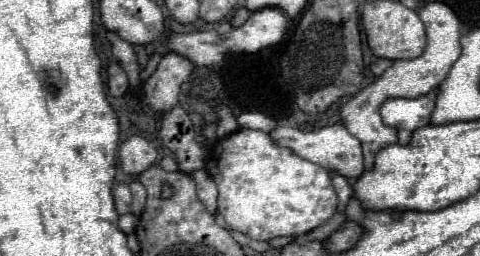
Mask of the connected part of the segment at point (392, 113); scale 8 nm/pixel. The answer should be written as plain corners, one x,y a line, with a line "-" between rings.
431,90
419,98
389,98
381,104
381,118
385,126
393,128
399,136
399,144
409,144
411,134
431,122
435,98
439,90

